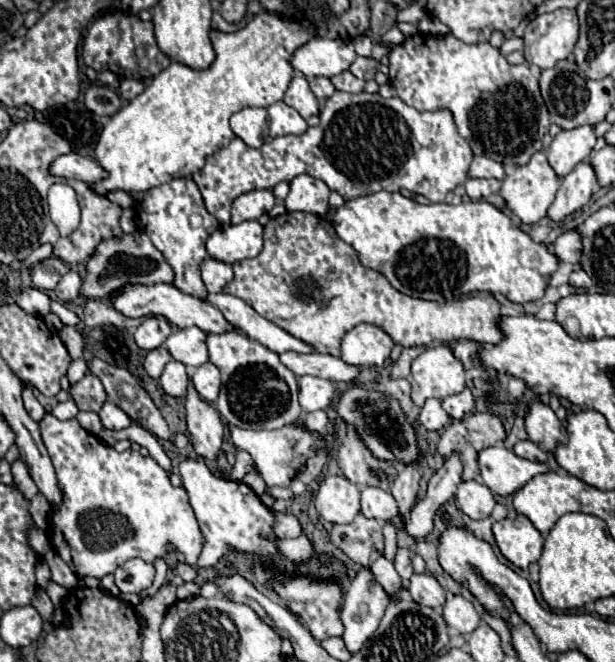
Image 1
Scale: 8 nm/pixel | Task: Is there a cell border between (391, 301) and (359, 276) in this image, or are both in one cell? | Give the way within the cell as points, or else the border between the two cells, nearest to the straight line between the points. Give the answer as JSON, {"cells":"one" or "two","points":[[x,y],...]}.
{"cells":"one","points":[[390,296]]}

